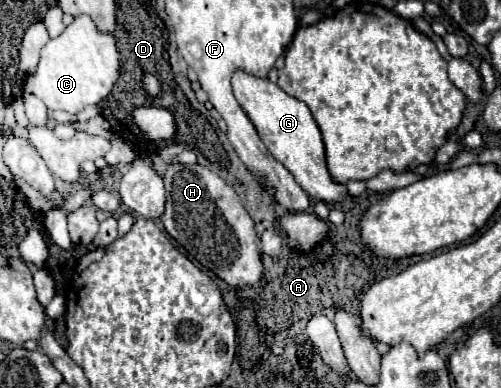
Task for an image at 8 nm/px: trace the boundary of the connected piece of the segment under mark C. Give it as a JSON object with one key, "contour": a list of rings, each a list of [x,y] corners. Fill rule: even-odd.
{"contour":[[[76,16],[58,38],[52,38],[42,48],[38,70],[26,79],[23,94],[40,98],[50,110],[78,114],[86,106],[102,102],[112,92],[118,76],[120,52],[116,46],[116,36],[100,32],[96,22],[92,22],[88,16]]]}

